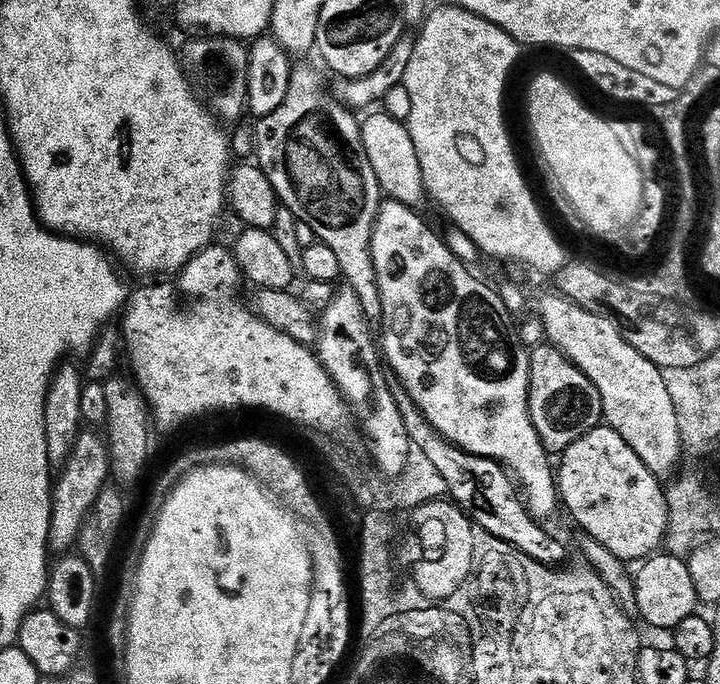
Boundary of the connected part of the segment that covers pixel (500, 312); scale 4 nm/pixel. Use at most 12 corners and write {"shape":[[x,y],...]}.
{"shape":[[418,213],[371,250],[391,375],[548,522],[529,345]]}

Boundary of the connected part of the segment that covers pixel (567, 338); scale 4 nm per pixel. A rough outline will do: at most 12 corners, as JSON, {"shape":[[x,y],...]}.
{"shape":[[551,290],[547,343],[658,478],[684,439],[666,378],[610,318]]}

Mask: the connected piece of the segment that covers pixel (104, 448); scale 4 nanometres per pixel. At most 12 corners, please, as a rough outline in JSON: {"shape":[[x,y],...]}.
{"shape":[[85,431],[52,489],[48,547],[77,547],[110,480],[108,441]]}

